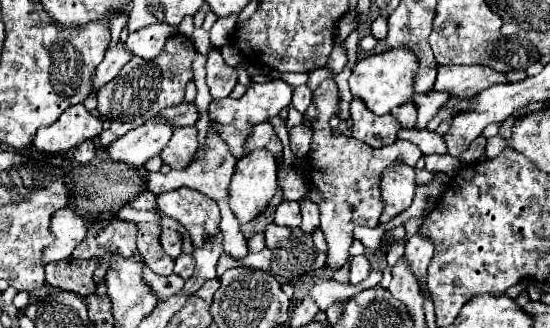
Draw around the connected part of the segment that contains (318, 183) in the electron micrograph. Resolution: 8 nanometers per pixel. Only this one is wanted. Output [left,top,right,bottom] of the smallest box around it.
[295,79,421,269]

